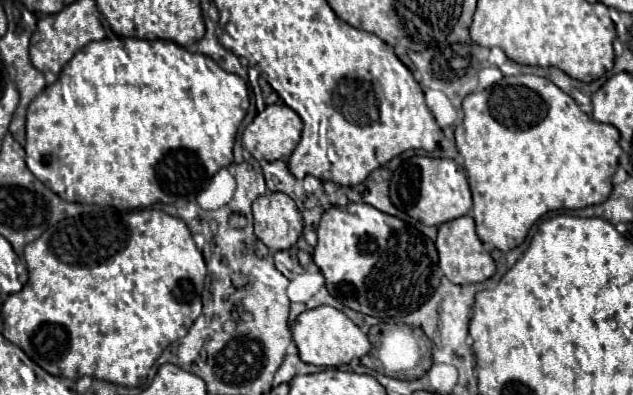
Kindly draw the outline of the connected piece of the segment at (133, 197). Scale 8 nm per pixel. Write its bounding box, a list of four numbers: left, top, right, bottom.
[26,38,250,211]

